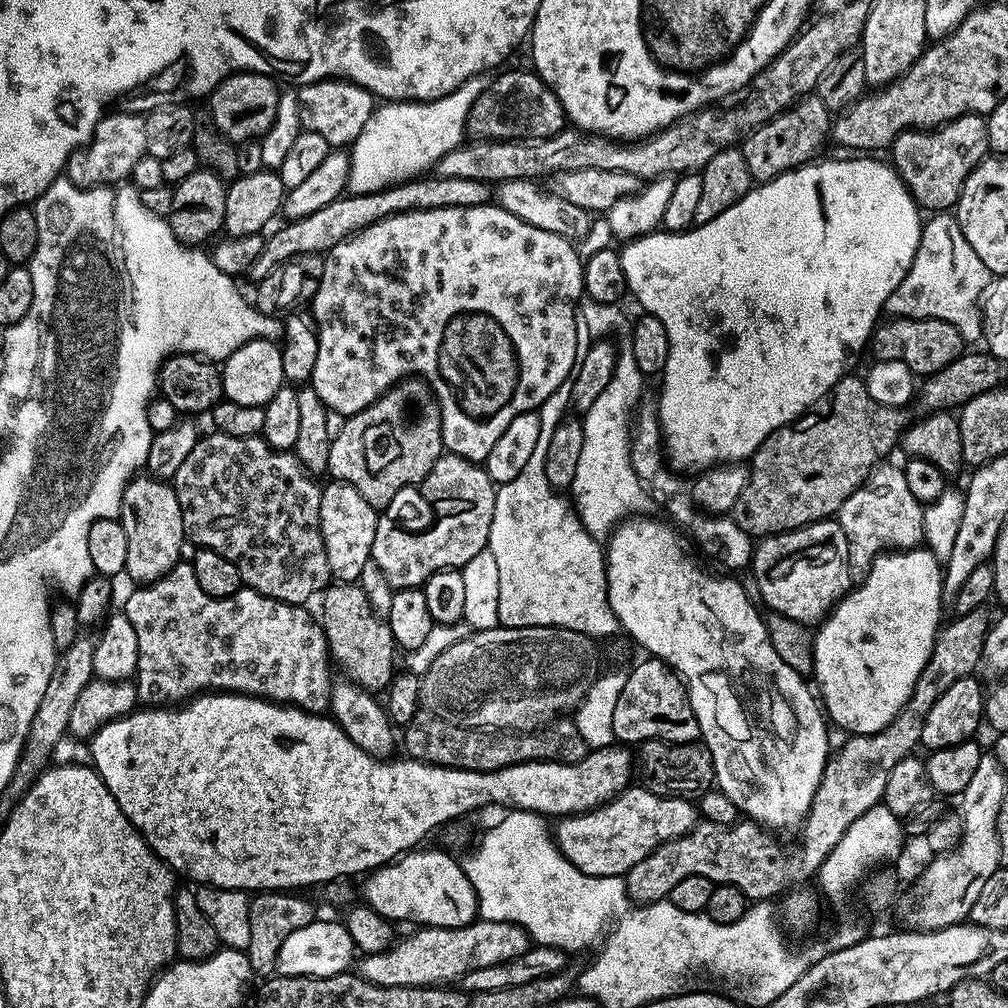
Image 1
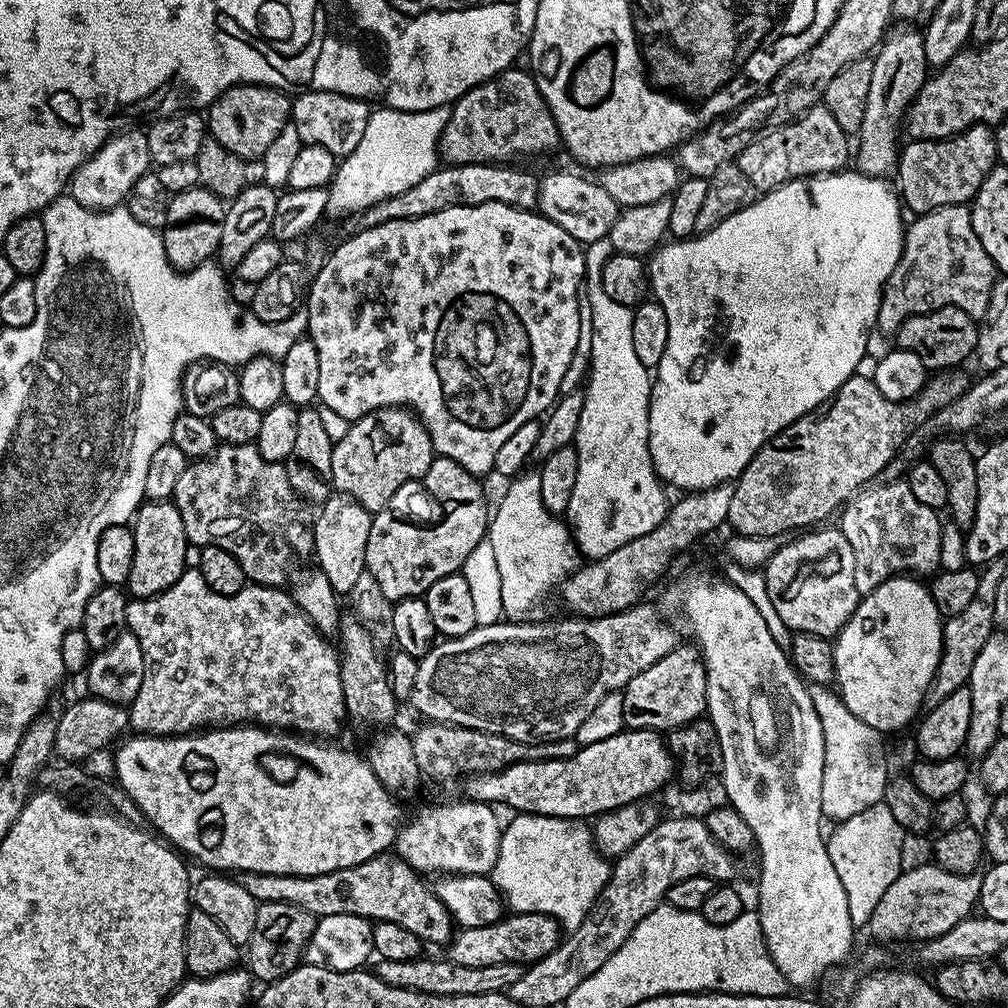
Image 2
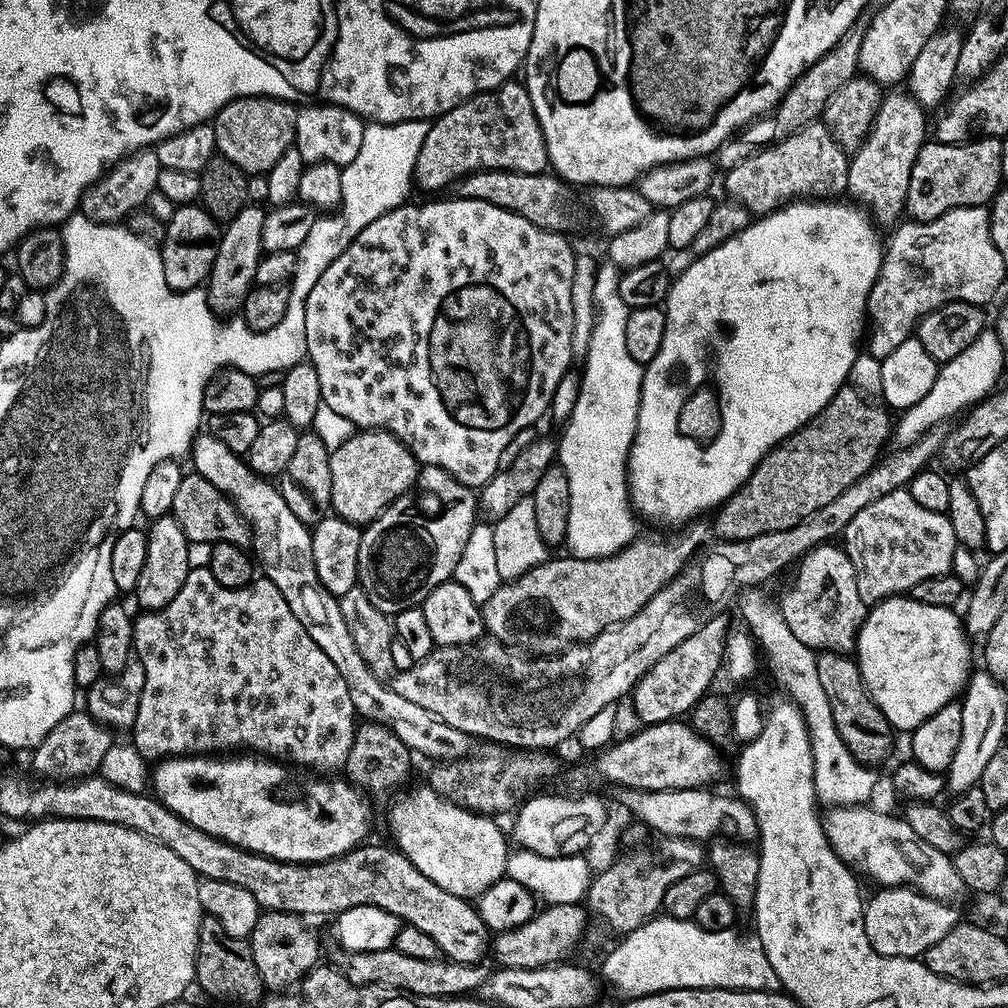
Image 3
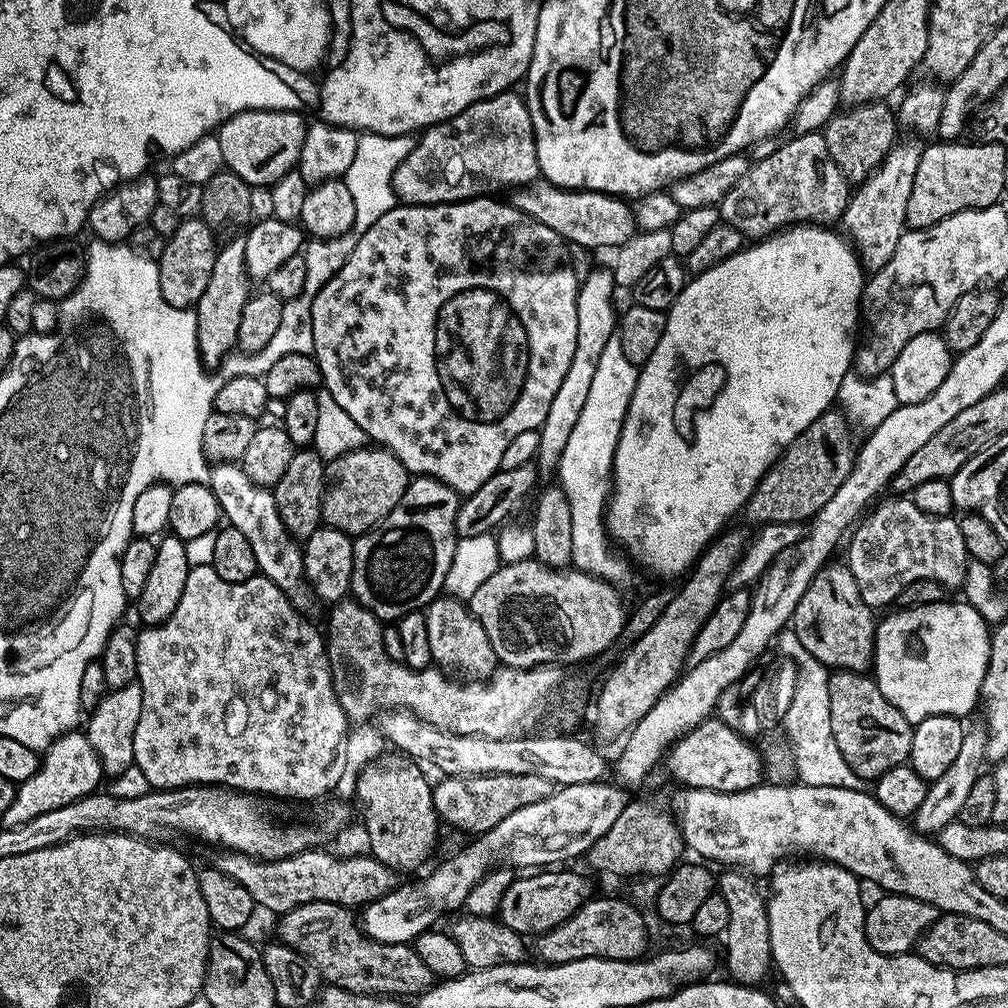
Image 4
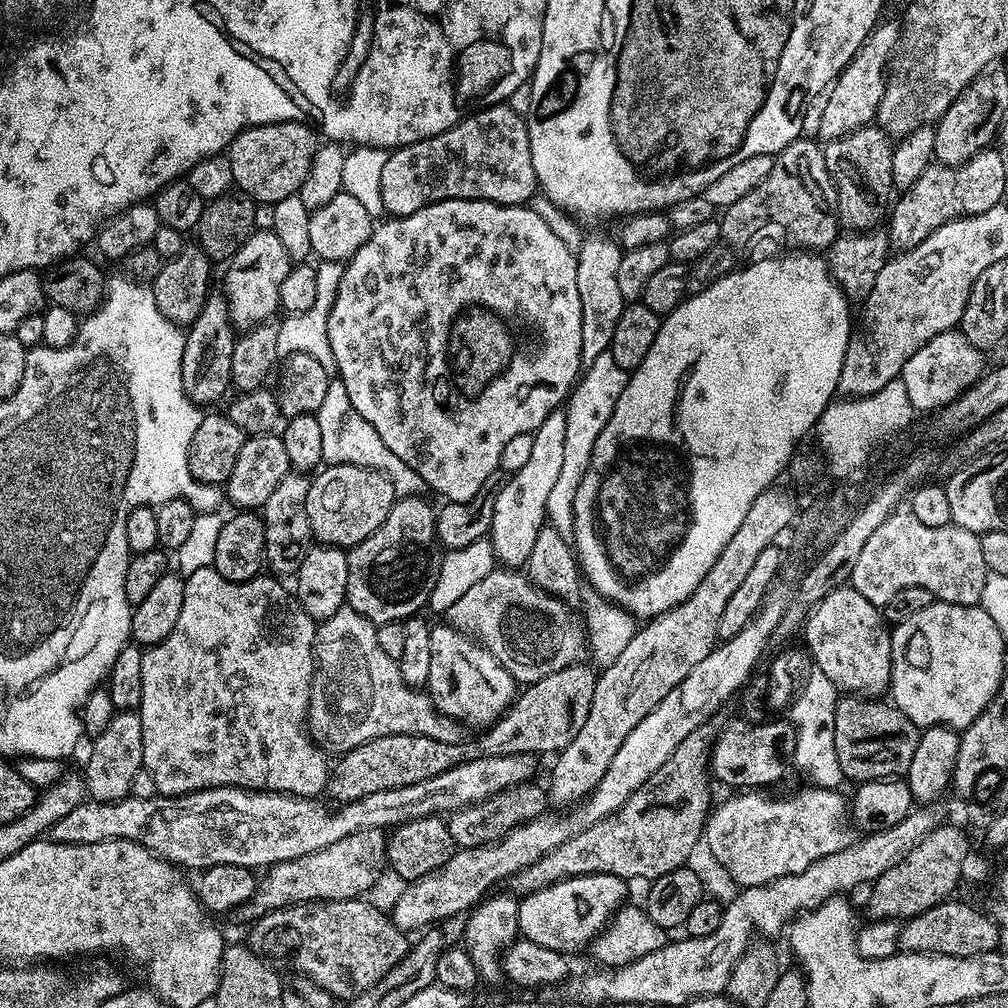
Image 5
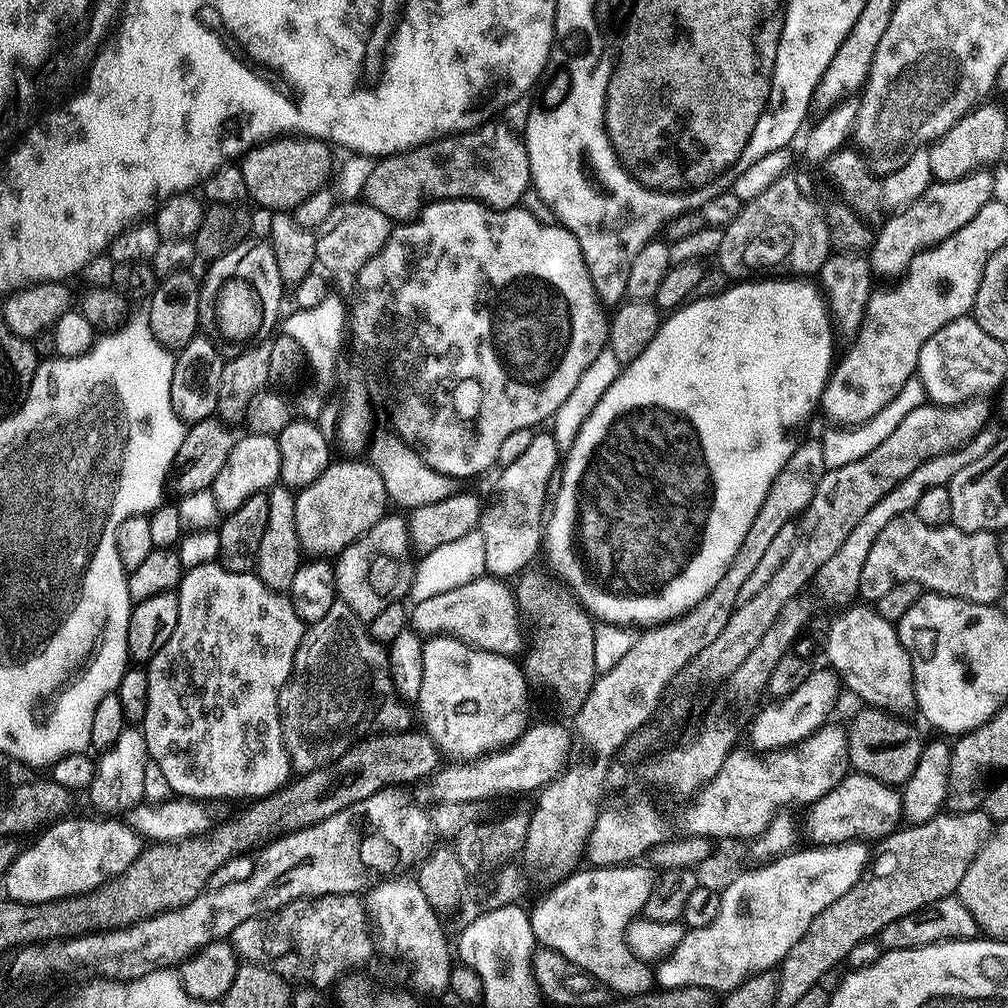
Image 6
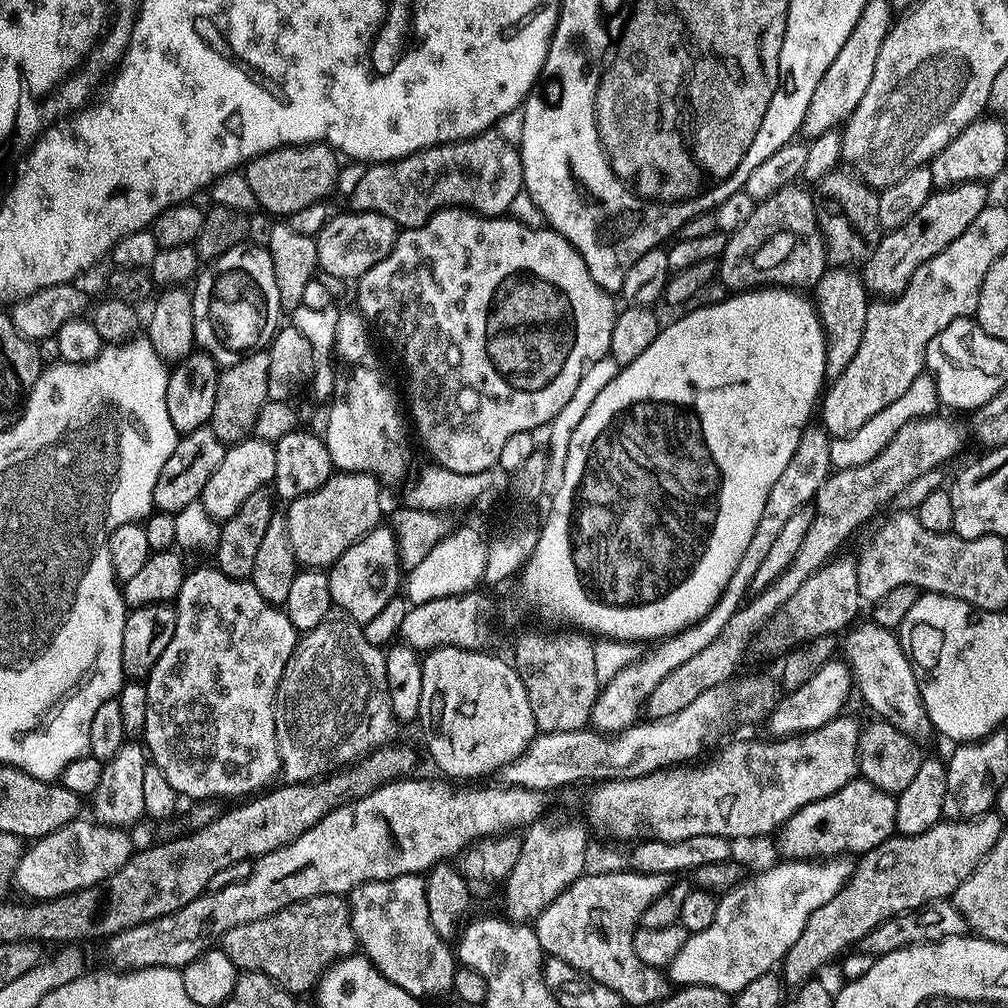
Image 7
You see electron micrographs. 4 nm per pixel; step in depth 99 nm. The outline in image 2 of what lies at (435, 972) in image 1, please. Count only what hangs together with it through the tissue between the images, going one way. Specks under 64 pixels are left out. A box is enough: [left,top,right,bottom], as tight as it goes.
[446,912,562,966]

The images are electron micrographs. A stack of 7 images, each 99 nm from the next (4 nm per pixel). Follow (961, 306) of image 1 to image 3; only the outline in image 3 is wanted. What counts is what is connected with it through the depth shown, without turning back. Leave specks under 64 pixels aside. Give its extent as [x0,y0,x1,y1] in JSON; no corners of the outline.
[866,207,1006,360]

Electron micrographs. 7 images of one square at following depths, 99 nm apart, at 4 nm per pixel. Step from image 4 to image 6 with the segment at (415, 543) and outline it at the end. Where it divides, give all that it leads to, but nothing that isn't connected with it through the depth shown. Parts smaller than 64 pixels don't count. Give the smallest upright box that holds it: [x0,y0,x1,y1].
[334,514,417,622]

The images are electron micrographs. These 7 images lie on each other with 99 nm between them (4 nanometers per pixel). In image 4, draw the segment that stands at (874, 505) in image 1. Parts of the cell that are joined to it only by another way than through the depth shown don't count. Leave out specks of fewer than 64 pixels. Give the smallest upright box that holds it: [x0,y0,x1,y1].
[847,498,970,610]

